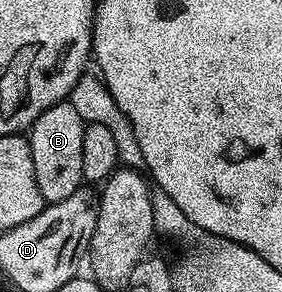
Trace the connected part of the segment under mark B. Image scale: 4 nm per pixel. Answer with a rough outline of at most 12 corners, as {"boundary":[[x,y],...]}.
{"boundary":[[69,102],[30,126],[33,174],[48,205],[84,183],[85,121]]}

